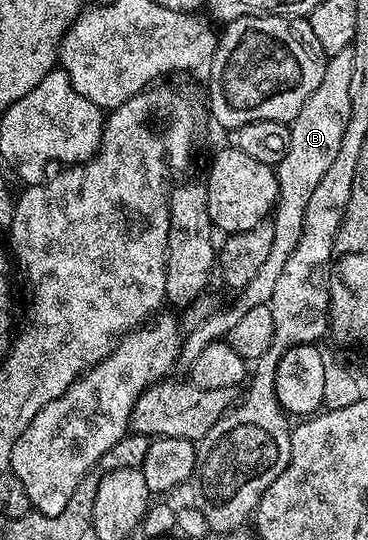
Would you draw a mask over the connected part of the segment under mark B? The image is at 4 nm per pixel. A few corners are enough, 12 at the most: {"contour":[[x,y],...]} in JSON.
{"contour":[[352,52],[329,55],[276,167],[272,248],[256,276],[187,329],[173,373],[268,304],[352,112]]}

